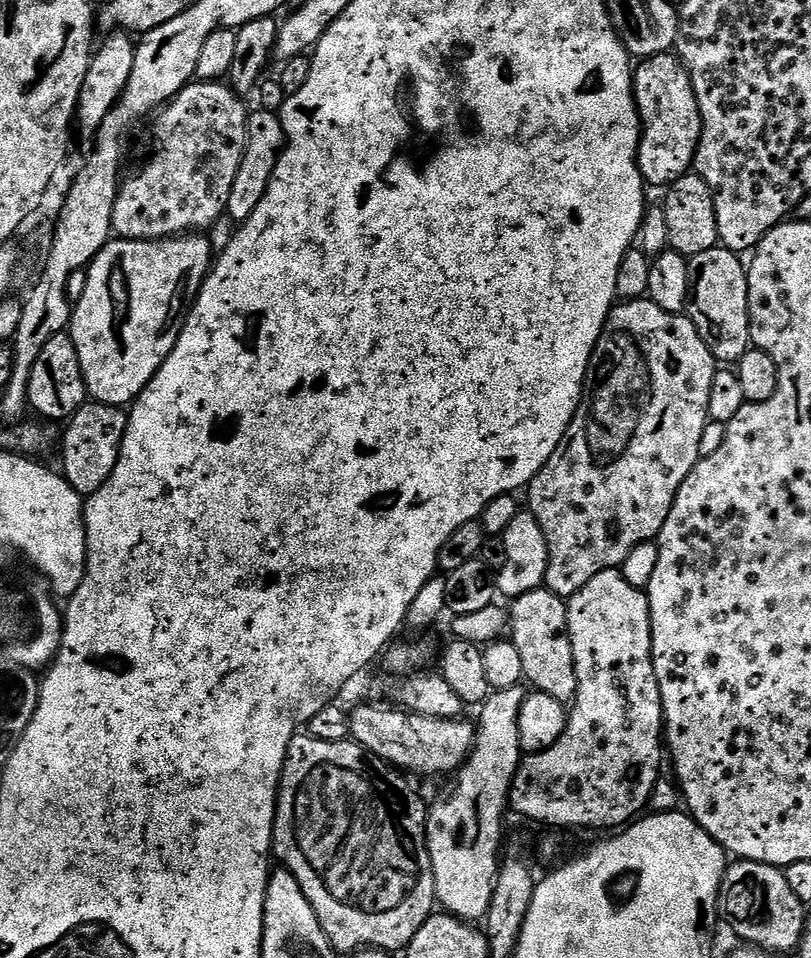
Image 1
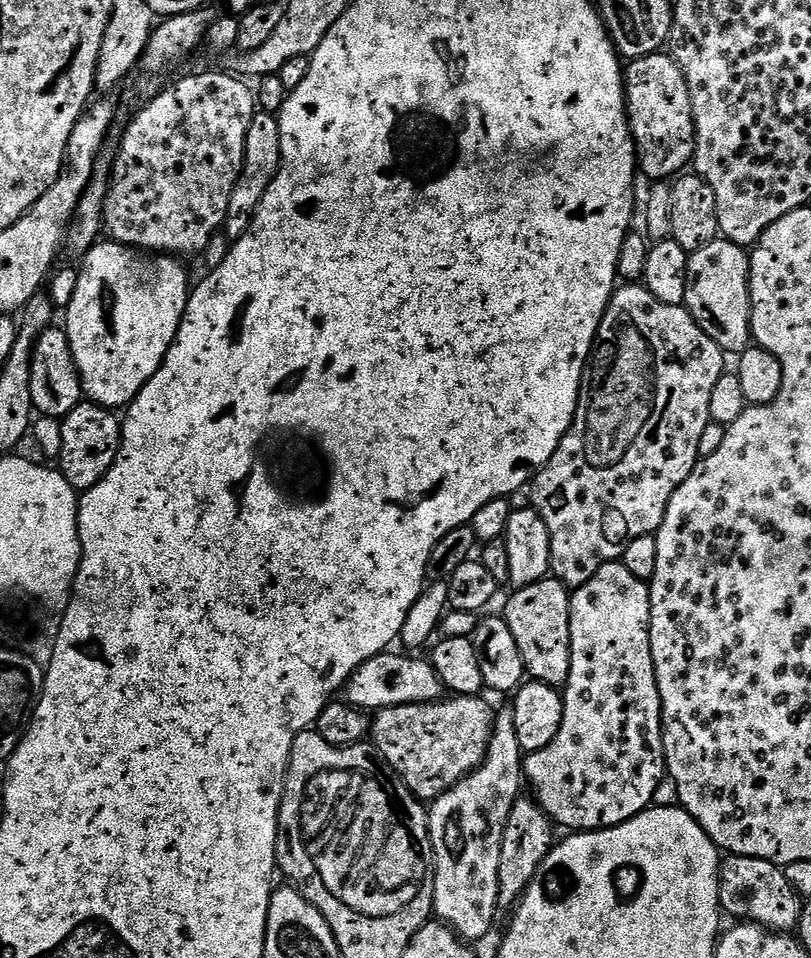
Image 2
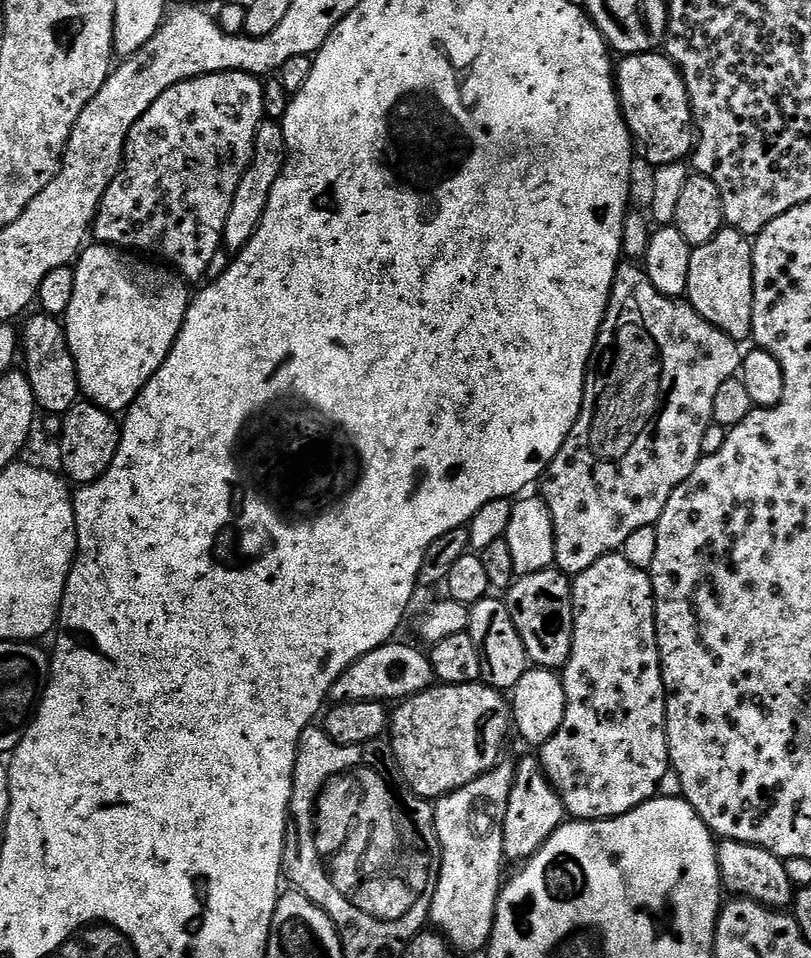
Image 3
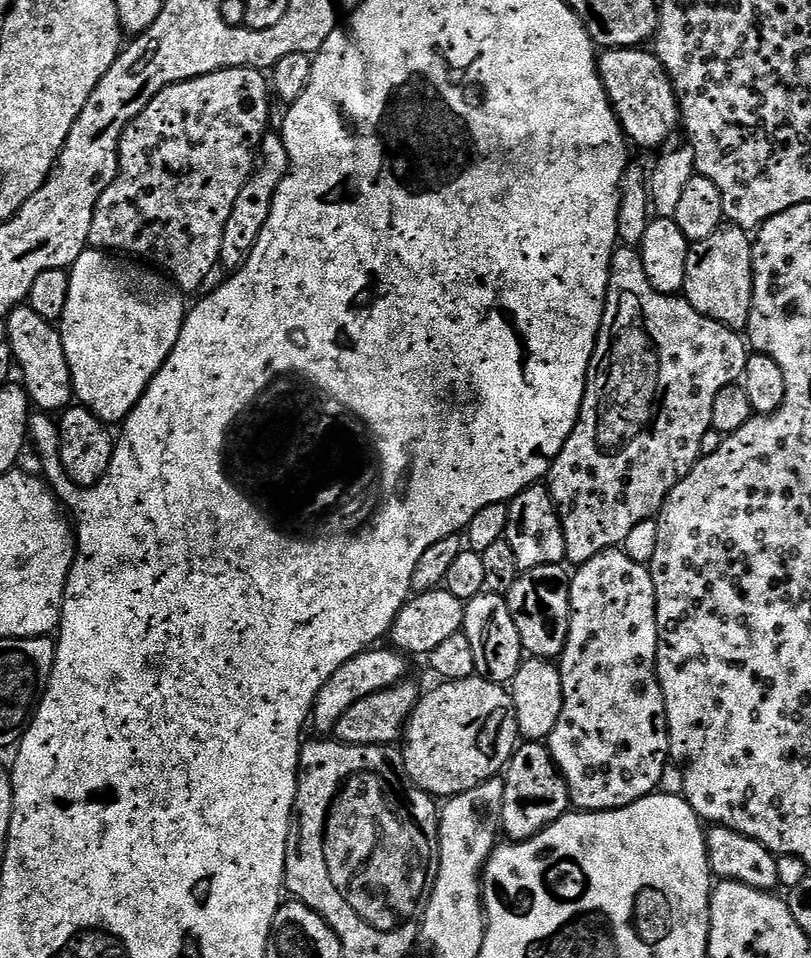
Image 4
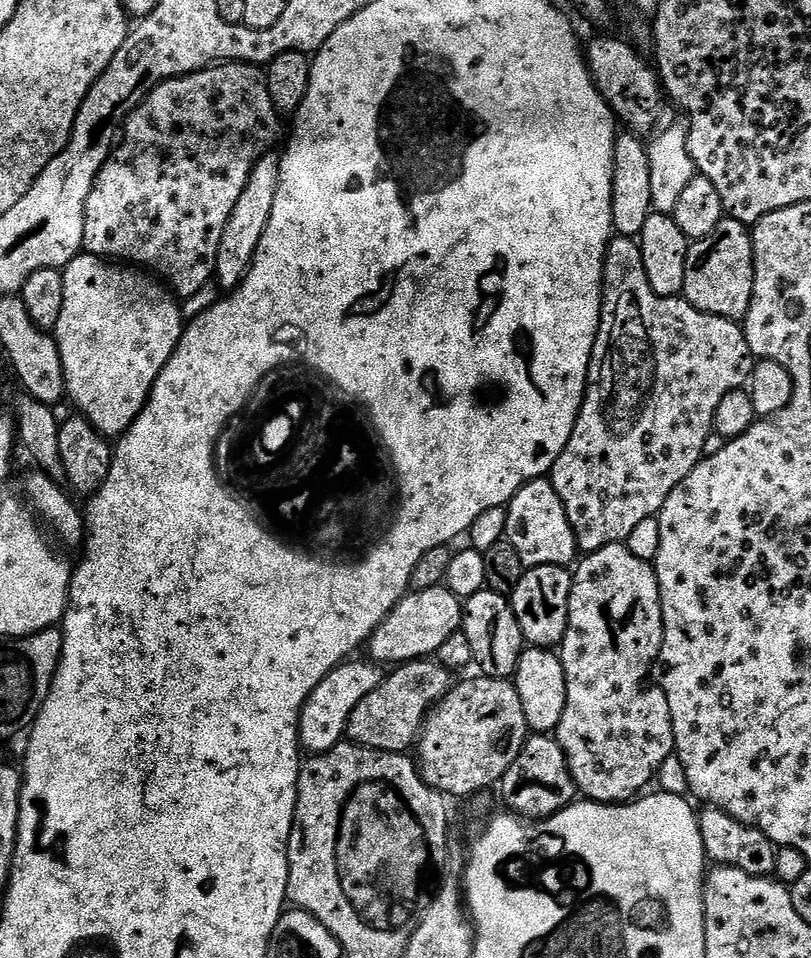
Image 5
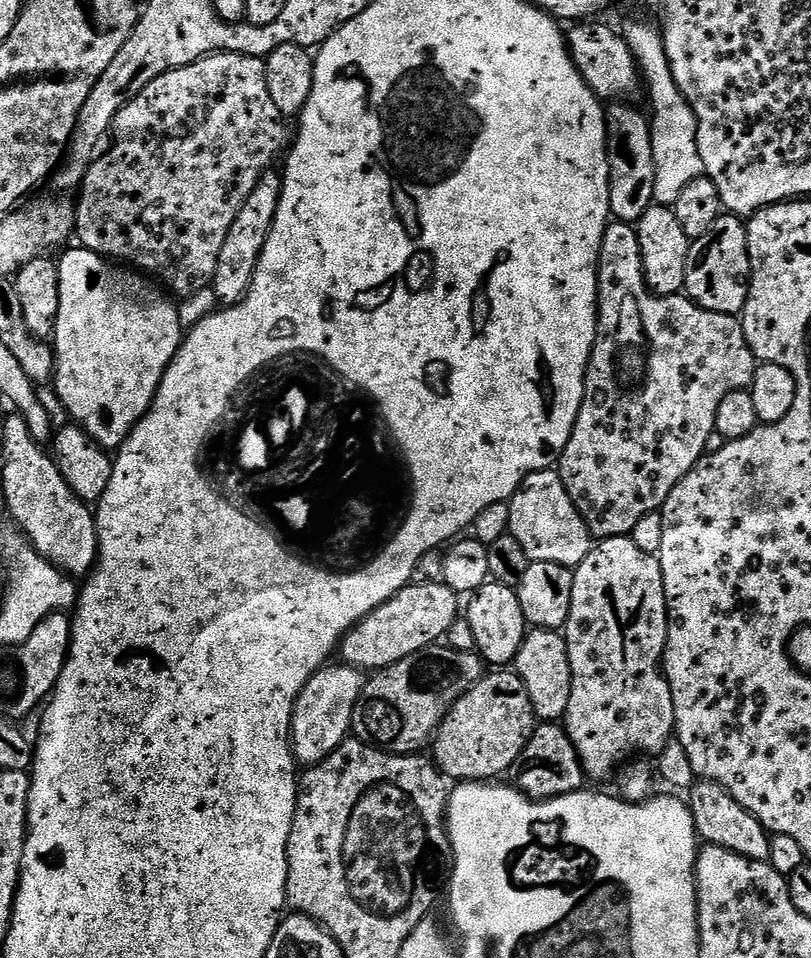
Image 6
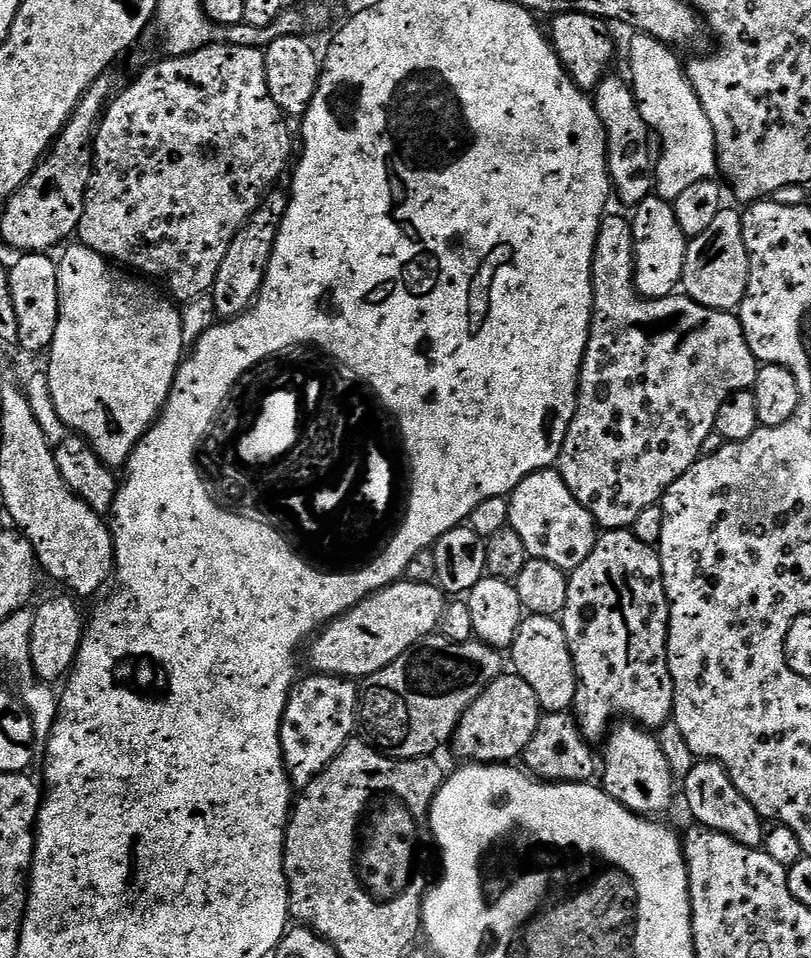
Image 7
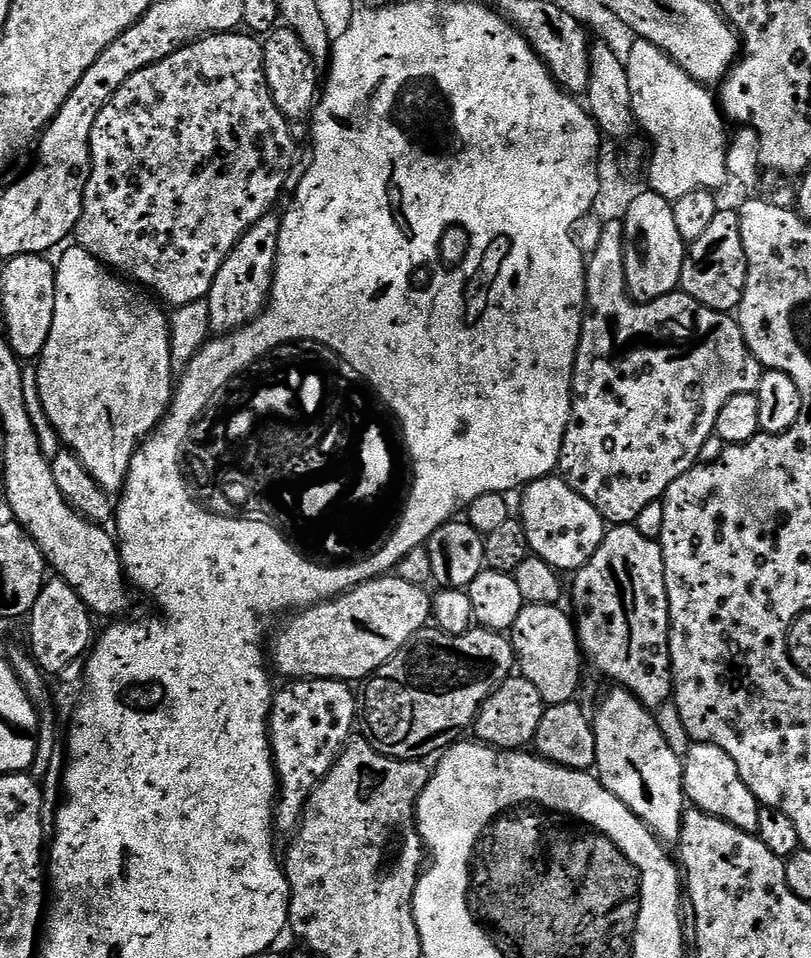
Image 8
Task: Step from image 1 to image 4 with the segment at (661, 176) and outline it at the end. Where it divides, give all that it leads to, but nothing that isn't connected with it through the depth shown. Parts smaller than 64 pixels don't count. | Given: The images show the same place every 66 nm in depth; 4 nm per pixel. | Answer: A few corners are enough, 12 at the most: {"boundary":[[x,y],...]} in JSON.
{"boundary":[[643,47],[601,51],[625,137],[663,149],[681,127],[668,71]]}

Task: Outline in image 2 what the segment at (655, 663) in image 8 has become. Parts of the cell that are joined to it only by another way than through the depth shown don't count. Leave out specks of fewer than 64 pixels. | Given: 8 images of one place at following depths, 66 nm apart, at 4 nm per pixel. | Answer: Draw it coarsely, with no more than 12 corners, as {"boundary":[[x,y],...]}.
{"boundary":[[649,585],[571,593],[554,742],[522,760],[564,830],[613,828],[666,777]]}

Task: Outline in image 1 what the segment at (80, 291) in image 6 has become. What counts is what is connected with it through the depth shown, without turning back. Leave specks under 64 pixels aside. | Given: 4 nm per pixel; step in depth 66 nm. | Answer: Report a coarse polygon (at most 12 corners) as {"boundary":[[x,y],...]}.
{"boundary":[[207,235],[113,238],[70,335],[88,396],[131,405],[214,263]]}

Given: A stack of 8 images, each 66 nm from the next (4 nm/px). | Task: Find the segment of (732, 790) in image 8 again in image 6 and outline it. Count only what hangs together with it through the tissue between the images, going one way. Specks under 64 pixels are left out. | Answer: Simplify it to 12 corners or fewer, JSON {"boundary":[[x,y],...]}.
{"boundary":[[697,779],[687,793],[696,835],[767,861],[770,833],[724,788]]}

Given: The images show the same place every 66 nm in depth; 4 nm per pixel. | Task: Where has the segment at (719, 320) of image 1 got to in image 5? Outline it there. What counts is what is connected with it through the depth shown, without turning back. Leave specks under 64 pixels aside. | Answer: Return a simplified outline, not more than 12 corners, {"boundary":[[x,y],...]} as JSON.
{"boundary":[[722,219],[688,249],[683,299],[740,322],[750,310],[749,225]]}

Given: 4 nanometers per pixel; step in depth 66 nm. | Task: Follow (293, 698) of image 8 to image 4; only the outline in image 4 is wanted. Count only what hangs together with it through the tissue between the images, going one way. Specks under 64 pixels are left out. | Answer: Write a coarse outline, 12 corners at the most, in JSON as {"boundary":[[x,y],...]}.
{"boundary":[[373,646],[330,674],[310,717],[331,733],[354,702],[407,677],[410,660]]}

